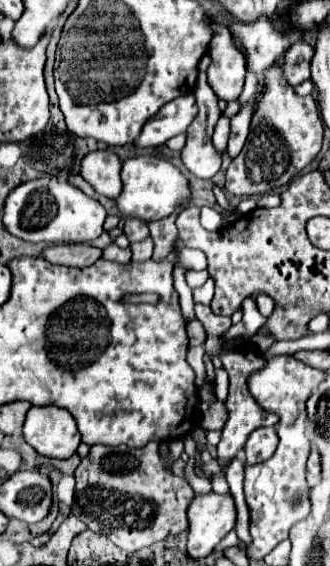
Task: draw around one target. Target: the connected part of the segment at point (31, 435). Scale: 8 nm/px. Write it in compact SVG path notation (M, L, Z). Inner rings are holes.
M30 407L24 423L24 439L44 457L68 459L80 445L80 431L66 409Z

